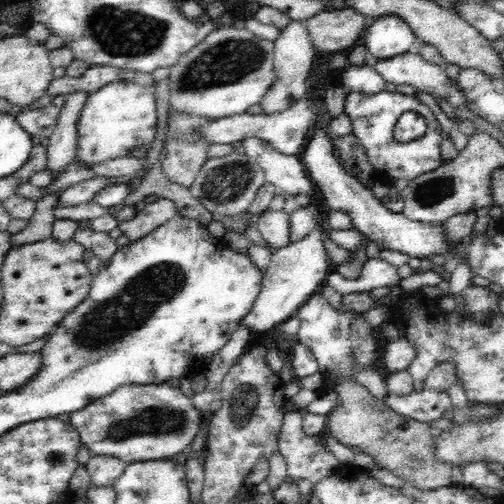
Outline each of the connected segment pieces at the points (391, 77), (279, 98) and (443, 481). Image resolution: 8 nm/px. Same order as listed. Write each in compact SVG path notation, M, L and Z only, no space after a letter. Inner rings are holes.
M409 51L400 53L400 56L380 58L368 55L364 65L370 65L374 68L386 82L392 82L395 85L410 84L417 91L432 94L447 109L465 106L464 100L466 100L466 97L464 97L464 92L458 85L456 86L456 80L451 80L448 77L448 74L444 71L444 66L432 64L416 53Z
M291 20L273 43L274 80L259 103L264 109L263 115L269 117L294 107L298 100L303 98L308 90L307 76L311 71L312 60L316 56L316 49L309 38L308 27L305 26L304 21Z
M340 378L334 388L339 393L338 406L327 414L327 423L329 434L336 441L347 447L360 448L361 452L373 457L375 464L420 490L436 490L453 484L452 466L434 457L437 436L428 423L389 410L383 400L376 399L350 378Z

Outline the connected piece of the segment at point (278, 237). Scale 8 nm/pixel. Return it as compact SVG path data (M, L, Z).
M283 208L259 213L257 224L268 248L275 251L291 244L289 214Z

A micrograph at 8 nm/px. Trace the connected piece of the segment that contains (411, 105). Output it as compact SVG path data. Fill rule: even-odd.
M358 91L346 92L344 113L352 122L352 135L358 138L367 152L367 158L377 178L393 183L406 179L408 182L418 178L426 172L436 170L443 163L440 151L443 141L443 128L426 104L416 99L414 95L406 95L397 91L384 91L376 94L364 94ZM400 116L421 117L428 123L426 140L416 141L413 144L401 144L394 139L394 127Z

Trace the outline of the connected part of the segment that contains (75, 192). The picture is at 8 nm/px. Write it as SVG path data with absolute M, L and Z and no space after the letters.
M144 165L145 168L132 179L124 176L97 177L80 182L79 184L74 184L73 186L66 188L66 190L58 196L57 201L55 202L55 208L58 208L58 206L78 206L78 204L88 203L93 199L94 194L98 194L98 192L100 192L102 188L106 188L106 186L114 186L123 183L131 188L133 187L133 184L135 184L136 188L139 188L143 177L146 176L151 168L150 165Z

